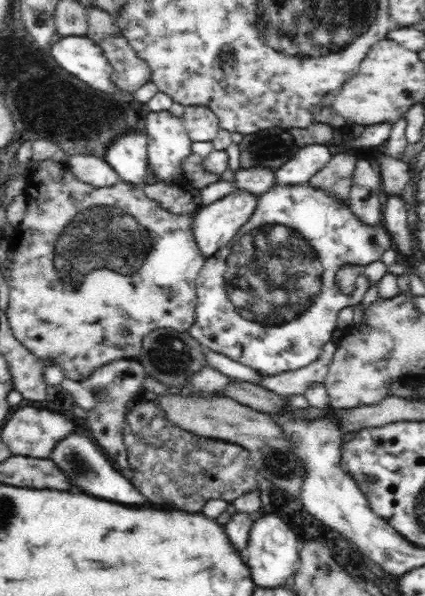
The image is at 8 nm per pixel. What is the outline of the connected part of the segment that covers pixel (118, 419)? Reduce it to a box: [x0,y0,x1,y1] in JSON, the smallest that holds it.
[81,359,146,469]

